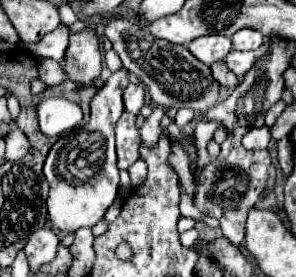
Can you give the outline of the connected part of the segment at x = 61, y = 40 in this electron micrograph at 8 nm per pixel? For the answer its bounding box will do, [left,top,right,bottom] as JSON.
[18,23,70,63]

